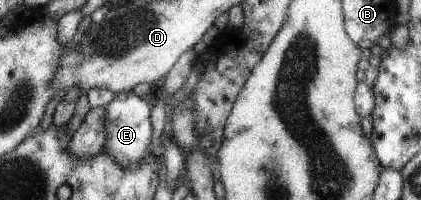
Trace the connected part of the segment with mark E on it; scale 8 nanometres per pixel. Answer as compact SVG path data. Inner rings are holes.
M132 91L115 93L115 98L105 105L102 121L105 131L103 150L114 158L122 167L142 165L149 157L149 138L151 138L151 122L149 122L149 106L145 100Z

